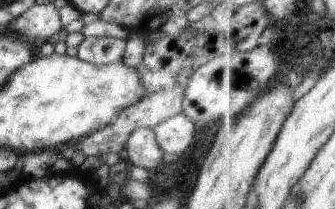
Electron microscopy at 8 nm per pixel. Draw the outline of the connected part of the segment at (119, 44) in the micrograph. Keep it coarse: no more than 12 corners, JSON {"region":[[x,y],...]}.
{"region":[[84,37],[77,57],[105,65],[123,60],[127,39]]}

